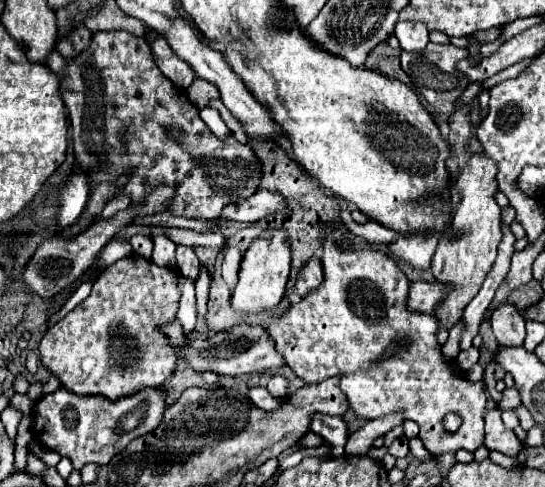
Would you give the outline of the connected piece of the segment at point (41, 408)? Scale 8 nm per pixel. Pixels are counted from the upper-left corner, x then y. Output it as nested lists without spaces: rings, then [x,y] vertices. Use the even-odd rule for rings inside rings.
[[[65,387],[43,395],[33,405],[33,429],[39,443],[47,449],[71,459],[79,471],[85,463],[107,465],[119,451],[123,451],[135,437],[149,433],[159,425],[165,411],[167,387],[145,387],[135,395],[121,399],[107,399],[103,395],[77,395]]]

